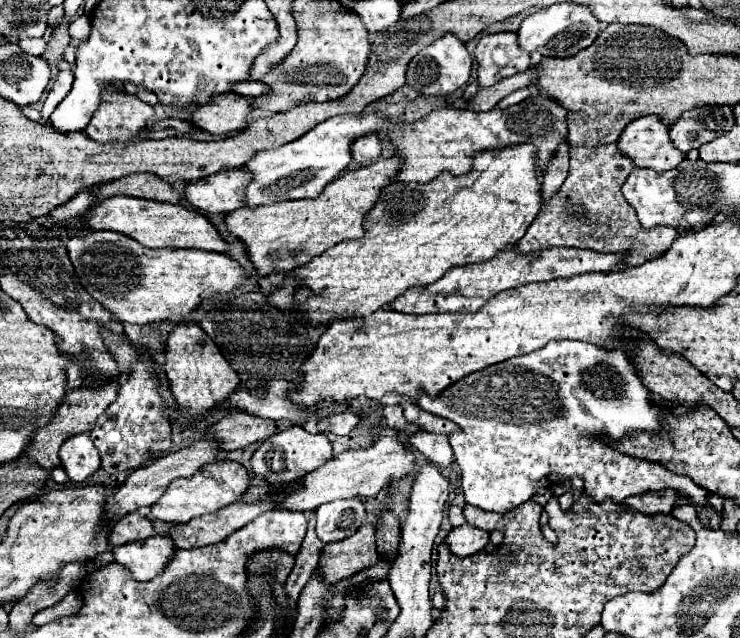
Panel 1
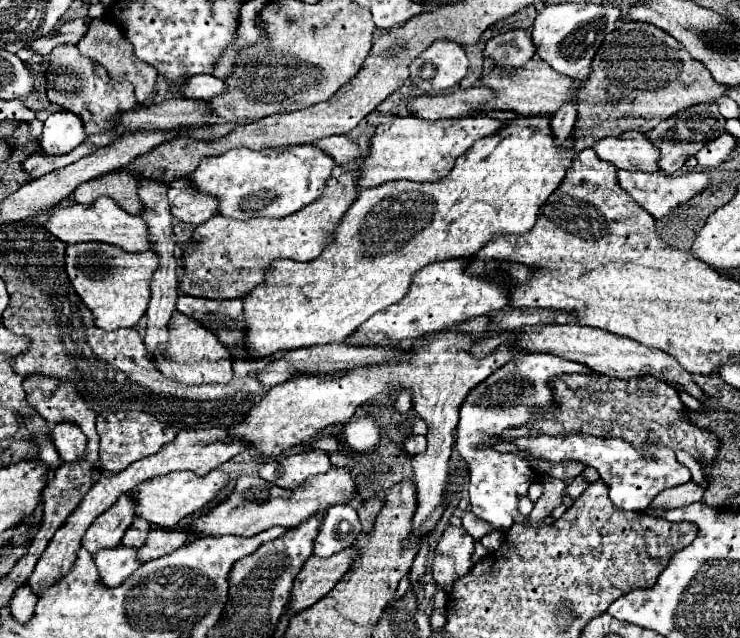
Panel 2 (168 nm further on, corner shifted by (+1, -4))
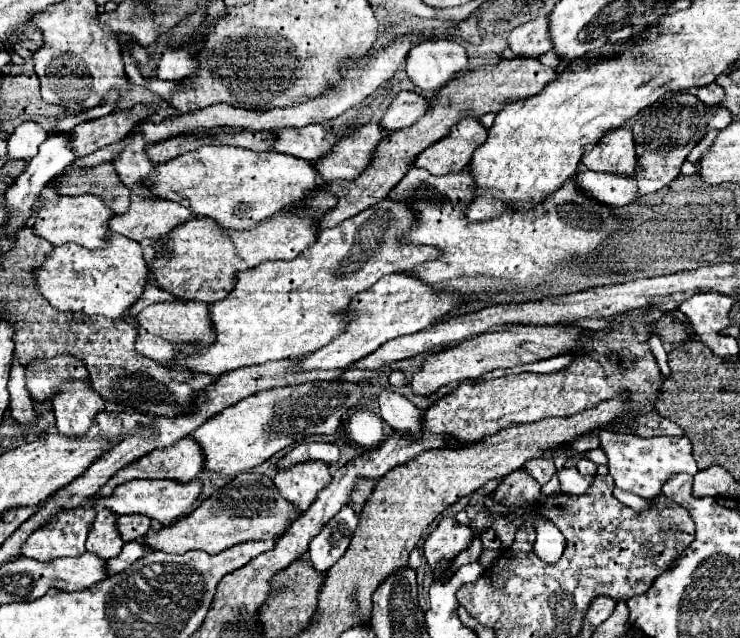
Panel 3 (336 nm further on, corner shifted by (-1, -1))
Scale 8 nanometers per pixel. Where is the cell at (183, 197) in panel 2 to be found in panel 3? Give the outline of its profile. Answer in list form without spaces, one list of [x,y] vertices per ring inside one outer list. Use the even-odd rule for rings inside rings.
[[[134,198],[126,214],[116,214],[110,220],[110,230],[140,242],[146,238],[164,238],[170,230],[192,218],[194,214],[190,214],[184,206],[178,206],[178,202],[144,202]]]

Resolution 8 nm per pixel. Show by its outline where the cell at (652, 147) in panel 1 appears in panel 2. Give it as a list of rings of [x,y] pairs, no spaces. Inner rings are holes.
[[[626,131],[618,137],[604,137],[602,141],[596,141],[592,147],[596,155],[602,161],[612,163],[616,169],[626,171],[646,171],[654,173],[656,169],[656,147],[652,147],[652,141],[648,141],[642,133]]]

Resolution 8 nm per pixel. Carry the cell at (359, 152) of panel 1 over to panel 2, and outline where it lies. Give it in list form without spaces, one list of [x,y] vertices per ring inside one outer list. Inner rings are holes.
[[[332,135],[332,137],[324,137],[320,141],[312,143],[316,149],[320,149],[322,153],[330,155],[338,165],[352,165],[356,163],[356,159],[360,157],[360,149],[358,145],[348,139],[346,135]]]

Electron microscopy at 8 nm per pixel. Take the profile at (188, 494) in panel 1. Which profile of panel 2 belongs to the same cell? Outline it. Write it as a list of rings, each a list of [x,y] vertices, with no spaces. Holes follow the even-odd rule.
[[[214,469],[204,477],[198,477],[192,471],[174,471],[174,473],[160,475],[150,481],[140,483],[138,487],[134,487],[130,491],[130,497],[134,499],[138,517],[144,517],[146,521],[150,521],[162,529],[172,529],[174,525],[178,525],[178,521],[182,517],[186,517],[194,511],[200,511],[206,503],[210,503],[216,497],[216,493],[226,485],[228,485],[228,475],[222,473],[220,469]]]

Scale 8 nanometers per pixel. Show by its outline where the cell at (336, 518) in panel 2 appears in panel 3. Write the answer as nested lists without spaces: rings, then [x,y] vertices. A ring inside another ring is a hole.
[[[344,506],[324,528],[322,532],[310,542],[308,558],[312,560],[314,568],[324,572],[328,570],[342,554],[346,552],[350,538],[358,526],[358,516],[350,506]]]

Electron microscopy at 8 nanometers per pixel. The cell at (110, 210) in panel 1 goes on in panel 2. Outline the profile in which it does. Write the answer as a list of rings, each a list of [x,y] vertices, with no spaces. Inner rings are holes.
[[[100,197],[90,205],[60,205],[46,221],[46,229],[66,245],[70,243],[86,243],[86,241],[100,241],[116,245],[124,251],[146,251],[148,249],[148,233],[144,229],[144,219],[124,213],[112,199]]]

